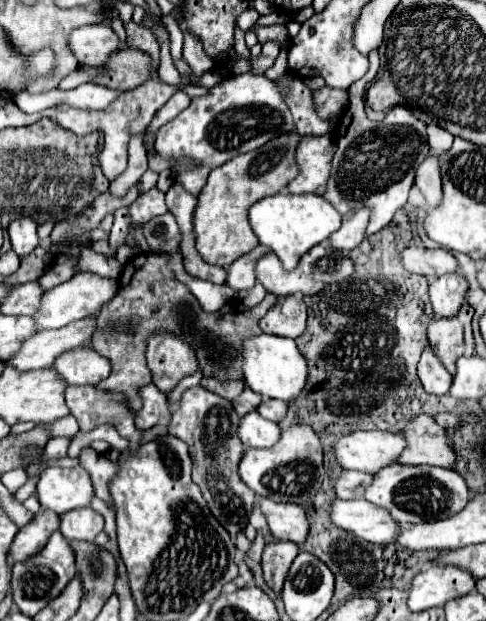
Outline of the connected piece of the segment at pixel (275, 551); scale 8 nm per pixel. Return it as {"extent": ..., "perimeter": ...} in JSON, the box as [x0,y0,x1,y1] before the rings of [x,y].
{"extent":[262,541,300,595],"perimeter":[[[274,541],[266,545],[264,555],[262,555],[262,569],[264,569],[266,583],[276,595],[280,595],[288,569],[292,561],[296,559],[298,551],[300,551],[298,545],[290,541]]]}

